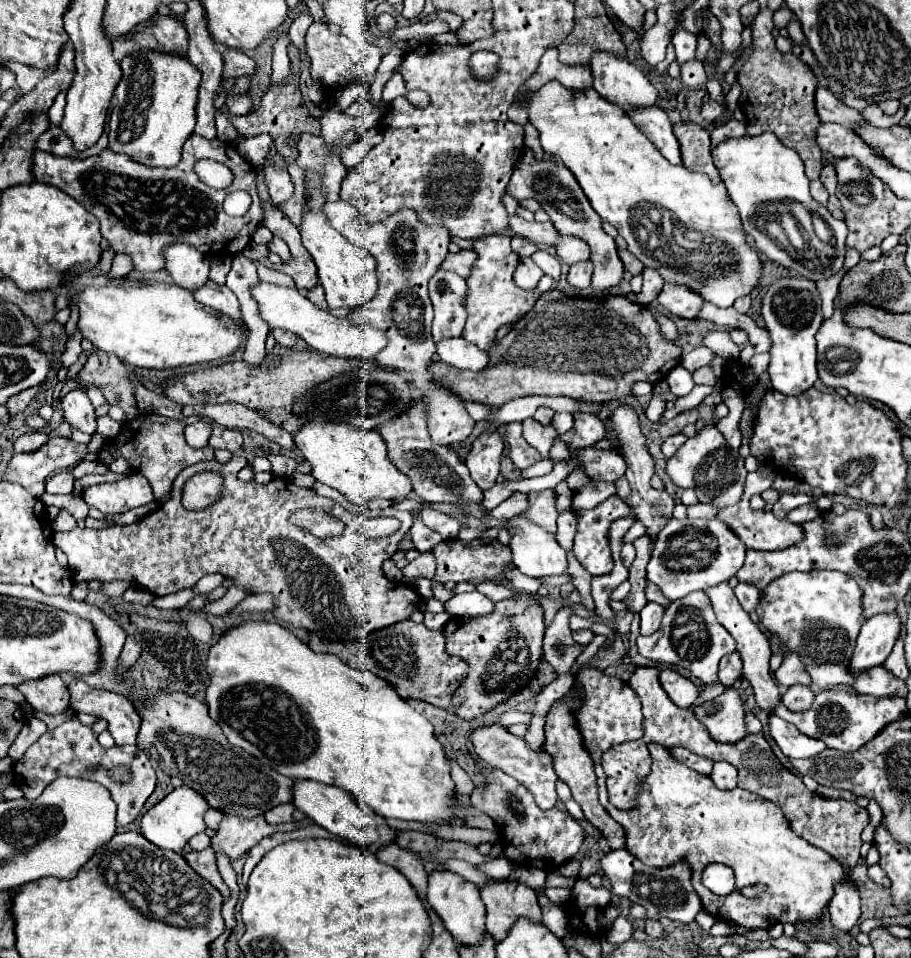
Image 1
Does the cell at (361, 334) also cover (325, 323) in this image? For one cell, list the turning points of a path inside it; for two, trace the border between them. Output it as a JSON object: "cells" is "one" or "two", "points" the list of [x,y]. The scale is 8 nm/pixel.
{"cells":"one","points":[[339,342]]}

